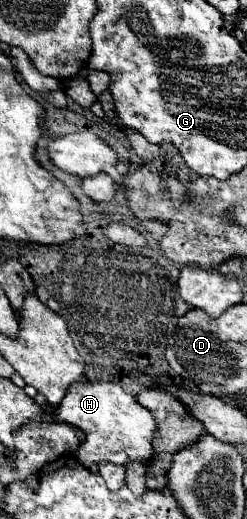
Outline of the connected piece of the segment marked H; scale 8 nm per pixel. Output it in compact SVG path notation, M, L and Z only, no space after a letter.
M90 381L72 383L60 405L52 409L52 415L56 421L70 423L86 433L82 453L76 453L78 461L86 469L100 461L126 465L128 459L148 461L150 455L154 455L152 447L152 439L156 433L154 417L116 383L90 383Z

